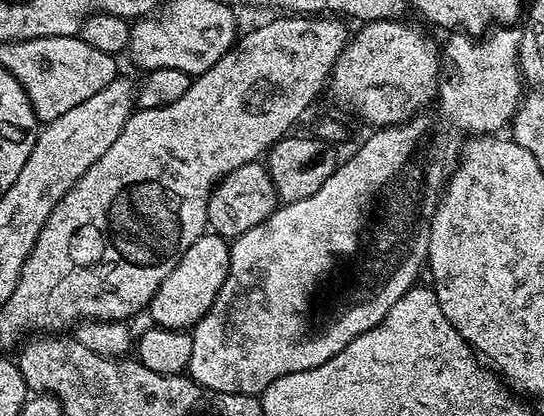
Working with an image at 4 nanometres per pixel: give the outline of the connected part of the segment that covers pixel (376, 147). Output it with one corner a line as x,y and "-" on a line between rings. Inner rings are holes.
495,27
486,35
480,36
476,39
472,34
464,33
462,31
455,31
450,34
451,37
447,41
447,55
445,51
445,61
451,64
451,70
446,70
445,76
440,80
439,91
433,102
433,110
435,113
428,112
426,115
416,115
410,121
405,121
401,125
389,125
386,127
379,127
374,130
375,133
347,162
336,164
333,175
329,175
329,179
325,179
325,183
321,183
321,187
317,187
317,191
313,191
313,195
309,195
305,199
297,199
296,201
289,201
280,204
279,208
275,210
273,215
269,215
269,219
265,219
261,223
257,223
257,227
249,227
249,231
245,231
245,235
234,238
230,242
231,254
229,255
229,271
225,275
225,283
221,283
221,291
217,291
217,299
213,299
213,303
209,307
209,311
196,325
190,330
191,338
193,339
193,355
189,355
189,363
187,364
187,373
191,380
195,381
201,387
212,389
213,391
221,391
222,393
250,393
252,395
261,395
269,387
269,383
273,383
277,379
281,379
281,375
293,375
297,371
309,371
313,367
317,367
321,363
325,363
329,359
333,359
333,355
337,355
346,347
353,339
357,339
357,335
361,335
365,331
369,331
373,327
377,327
377,323
381,323
381,319
385,319
385,315
389,315
389,307
393,307
393,303
397,303
397,299
401,299
401,295
405,295
408,291
416,288
419,277
419,272
424,272
427,263
427,252
429,251
429,231
431,230
431,217
435,214
435,208
439,205
440,196
446,186
448,179
451,178
451,173
456,167
460,155
460,146
464,144
465,139
478,137
480,135
495,135
500,131
506,130
511,122
515,120
515,113
519,110
520,104
525,96
525,82
522,73
519,72
519,44
523,38
522,32
515,27
-
423,157
427,157
427,161
431,166
427,169
427,178
424,181
419,181
423,177
423,169
419,164
422,163

